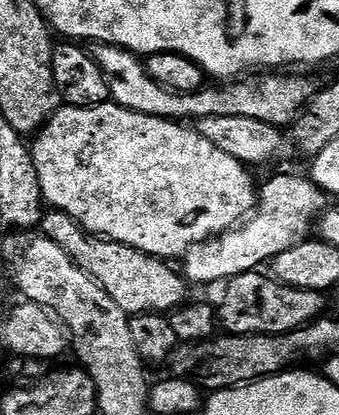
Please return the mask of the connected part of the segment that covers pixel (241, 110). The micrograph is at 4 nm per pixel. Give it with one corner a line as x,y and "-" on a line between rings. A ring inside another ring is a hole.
96,43
91,46
90,52
106,79
108,96
115,104
135,113
162,117
165,121
175,123
192,123
207,117
234,115
246,119
258,119
267,125
288,127
318,92
317,86
312,86
304,77
283,77
283,72
272,71
267,75
248,75
231,83
220,83
217,84
220,85
217,89
205,87
196,93
176,93
150,79
144,61
128,49

